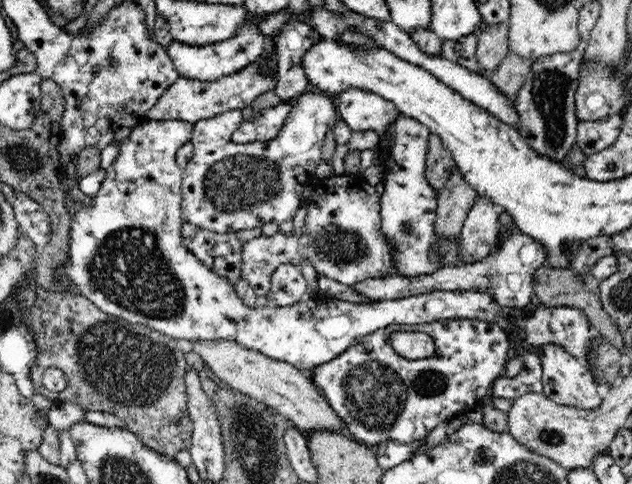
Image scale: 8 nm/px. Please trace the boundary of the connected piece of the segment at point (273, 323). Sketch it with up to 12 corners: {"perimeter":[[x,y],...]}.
{"perimeter":[[146,120],[56,274],[109,316],[305,373],[377,329],[496,322],[483,291],[248,307],[183,244],[176,151]]}

